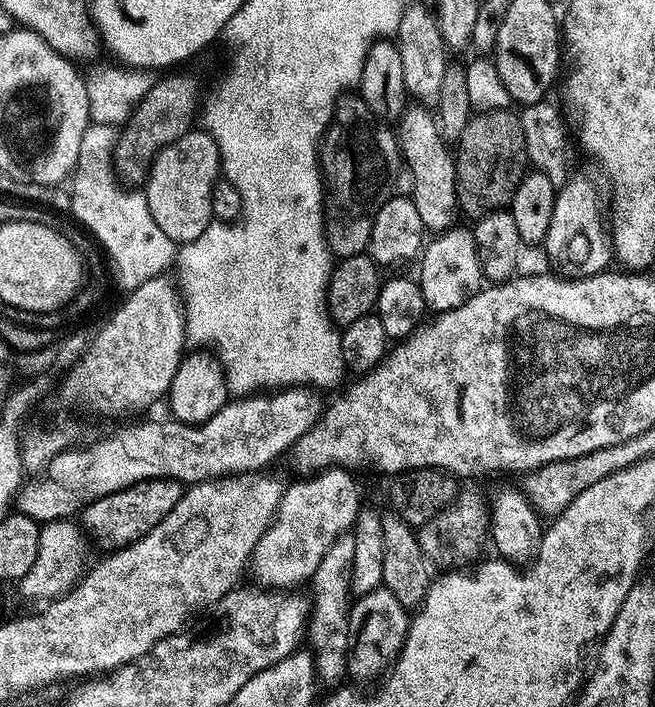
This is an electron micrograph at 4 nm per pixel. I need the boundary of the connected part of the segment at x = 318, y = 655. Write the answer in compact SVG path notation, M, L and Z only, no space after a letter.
M350 534L342 535L326 552L310 581L312 596L310 595L310 615L306 623L306 644L308 640L307 647L316 663L316 675L321 685L339 685L343 681L340 679L345 679L346 676L350 639L348 612L354 603L351 584L353 562L354 538Z

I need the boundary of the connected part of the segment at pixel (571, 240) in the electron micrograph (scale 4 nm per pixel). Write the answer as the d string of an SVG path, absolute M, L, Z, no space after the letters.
M569 179L564 188L557 191L554 202L554 215L550 218L550 230L542 251L548 255L555 271L561 277L581 280L587 276L596 276L609 267L608 259L614 256L614 249L606 235L606 228L600 225L600 208L592 197L592 188L584 180Z

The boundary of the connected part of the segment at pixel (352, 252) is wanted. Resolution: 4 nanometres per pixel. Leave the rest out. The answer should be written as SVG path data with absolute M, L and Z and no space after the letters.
M359 95L341 99L332 115L332 122L320 145L320 171L324 178L324 237L333 257L359 256L367 253L374 218L378 210L397 191L396 179L402 176L402 153L397 137L388 126L381 126L375 114Z

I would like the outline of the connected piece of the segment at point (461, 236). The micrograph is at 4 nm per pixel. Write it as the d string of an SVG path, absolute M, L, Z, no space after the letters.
M453 226L447 232L433 235L425 243L419 257L420 276L418 283L422 290L424 307L429 313L449 312L474 298L482 287L480 259L476 249L476 240L466 227Z

